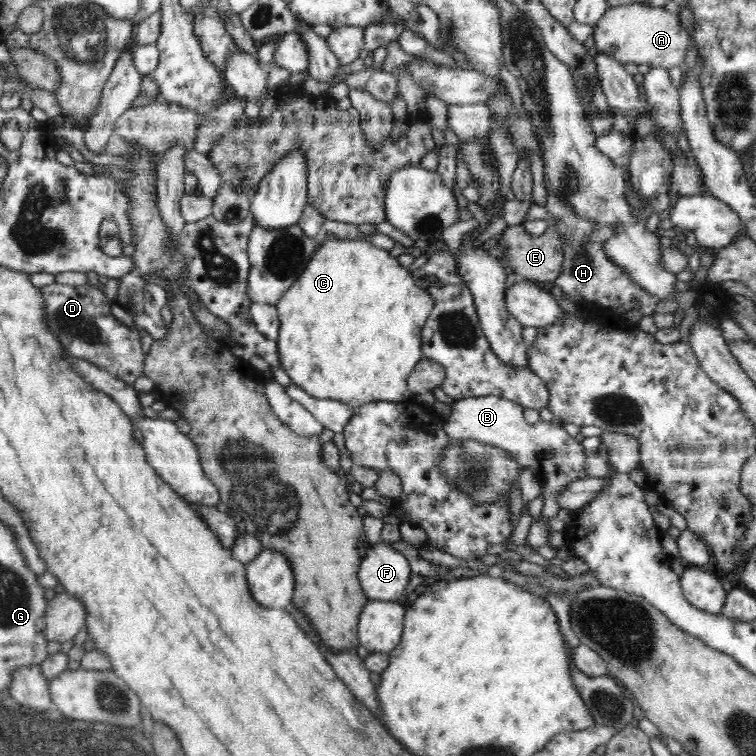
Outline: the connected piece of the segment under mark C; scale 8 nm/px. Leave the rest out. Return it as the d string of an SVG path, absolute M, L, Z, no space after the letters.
M327 234L320 237L319 240L320 246L314 252L312 260L307 262L301 277L283 293L277 304L280 330L276 339L282 370L290 376L292 384L304 389L312 397L340 400L348 403L354 410L358 410L363 404L372 401L386 400L398 403L412 400L412 395L407 387L408 375L418 364L418 361L423 358L421 332L432 312L434 299L428 290L421 289L416 285L417 277L408 271L408 267L400 265L397 258L390 256L388 250L373 246L368 239L340 239L340 237Z

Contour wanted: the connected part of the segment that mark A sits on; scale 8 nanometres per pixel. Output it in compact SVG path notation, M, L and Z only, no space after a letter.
M630 4L609 8L593 28L590 46L593 53L610 55L622 64L648 64L652 67L681 66L690 48L691 35L682 26L678 14L664 8Z

